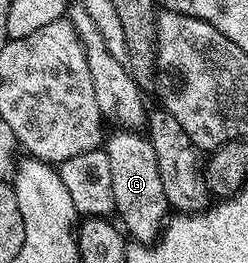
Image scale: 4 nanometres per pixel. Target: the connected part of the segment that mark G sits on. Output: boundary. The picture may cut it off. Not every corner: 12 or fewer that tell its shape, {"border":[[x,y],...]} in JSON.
{"border":[[115,129],[105,150],[114,214],[150,245],[169,218],[146,134]]}

